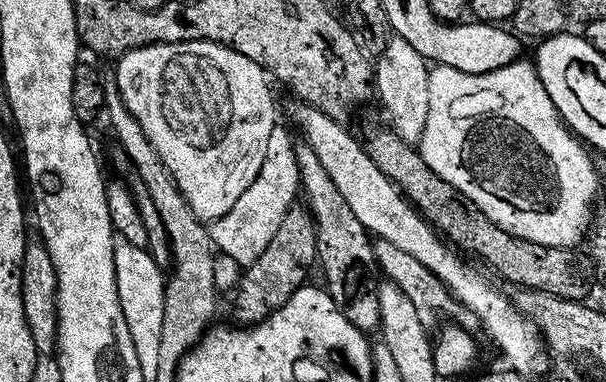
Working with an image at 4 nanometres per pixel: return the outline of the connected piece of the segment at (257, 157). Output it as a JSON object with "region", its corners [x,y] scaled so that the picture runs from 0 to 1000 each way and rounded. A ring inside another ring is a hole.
{"region":[[[310,107],[294,118],[244,118],[200,141],[191,162],[193,236],[216,301],[236,332],[236,353],[256,385],[262,416],[282,448],[302,521],[335,581],[348,581],[375,563],[383,537],[421,479],[434,406],[441,395],[441,361],[460,325],[457,275],[444,236],[446,204],[437,183],[353,107]]]}

